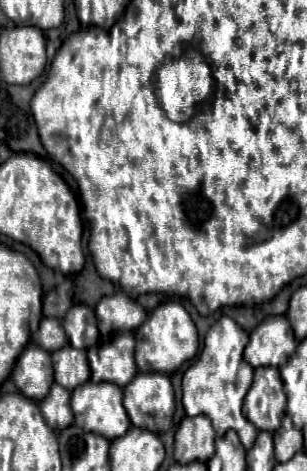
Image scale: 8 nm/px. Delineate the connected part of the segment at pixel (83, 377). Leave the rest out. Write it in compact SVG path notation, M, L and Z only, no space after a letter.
M69 338L67 344L51 354L51 363L54 371L53 382L59 382L67 390L81 386L90 378L91 370L87 362L87 349L77 349L71 346Z

